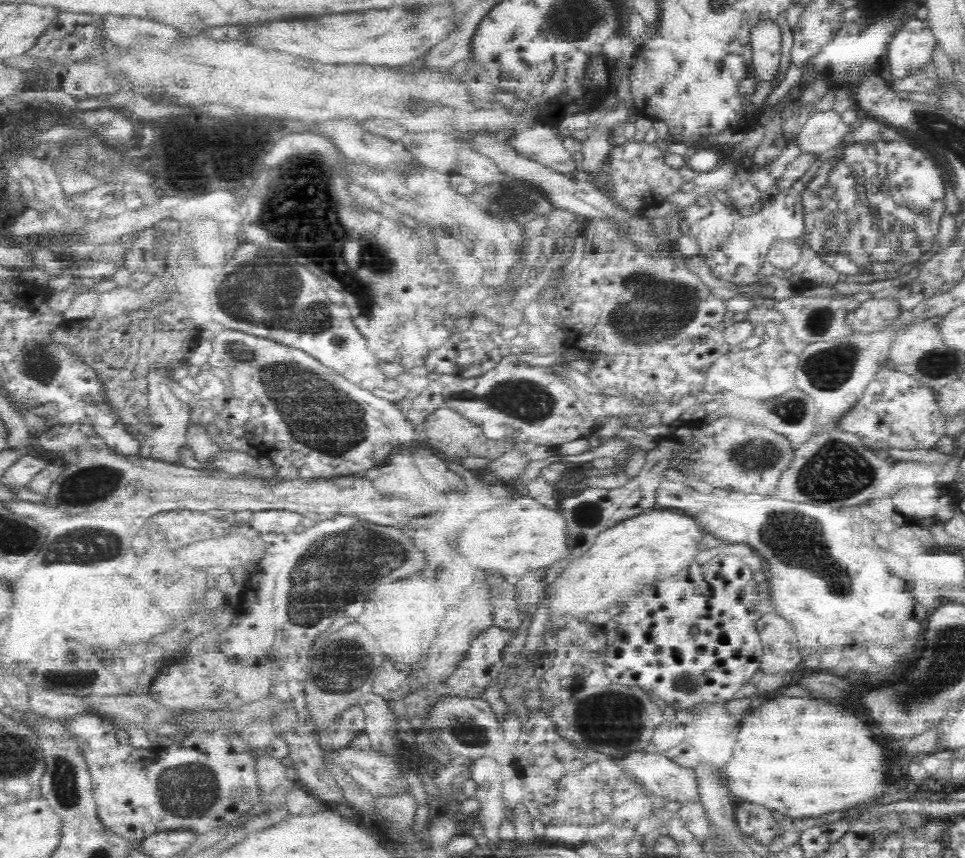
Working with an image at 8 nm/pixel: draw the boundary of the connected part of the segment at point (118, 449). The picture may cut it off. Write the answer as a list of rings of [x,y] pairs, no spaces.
[[[114,424],[110,428],[96,426],[94,431],[97,437],[107,447],[107,451],[126,460],[142,461],[142,444],[136,439],[134,432],[128,430],[124,424]]]

